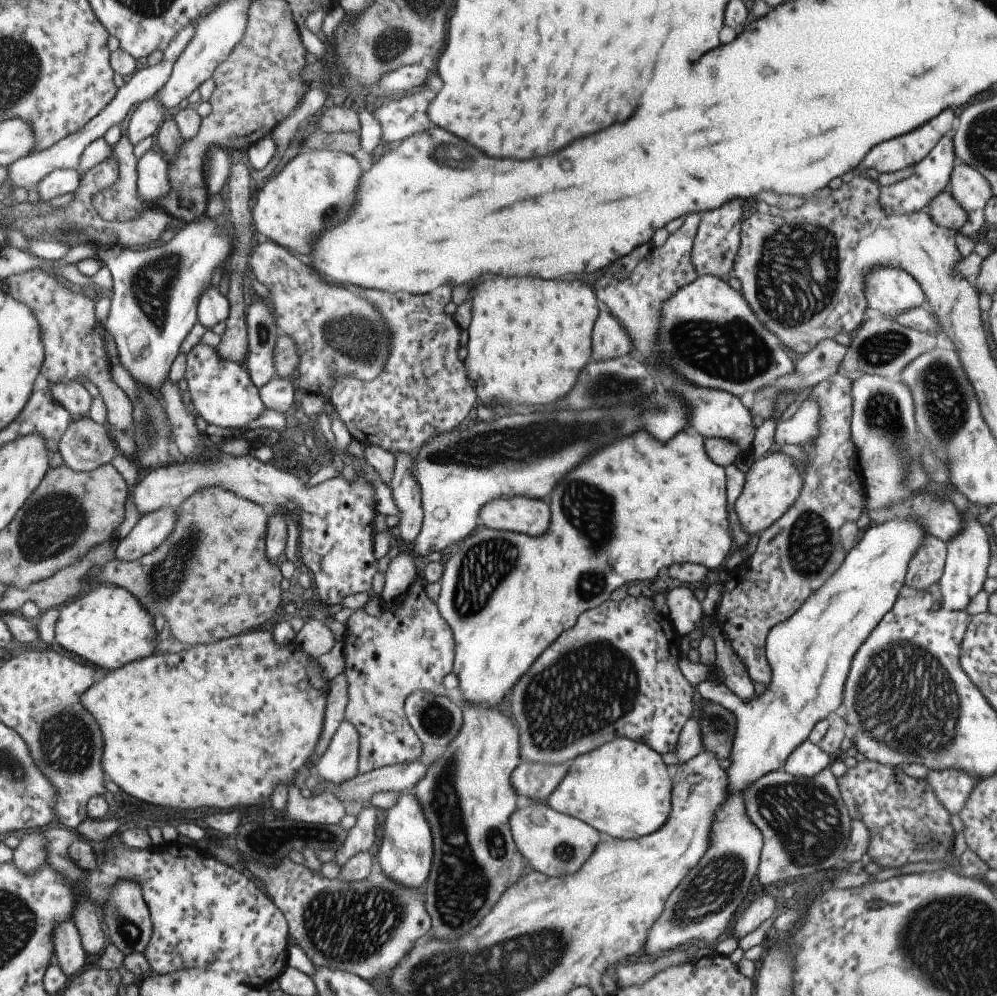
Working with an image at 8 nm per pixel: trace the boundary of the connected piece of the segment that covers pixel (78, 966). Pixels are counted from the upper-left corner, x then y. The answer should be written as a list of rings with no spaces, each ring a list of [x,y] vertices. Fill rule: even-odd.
[[[59,920],[53,928],[54,960],[69,980],[88,966],[88,957],[81,948],[79,933],[72,920]]]

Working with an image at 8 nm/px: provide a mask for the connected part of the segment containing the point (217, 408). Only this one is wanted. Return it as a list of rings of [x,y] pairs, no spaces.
[[[200,342],[185,353],[185,371],[182,380],[185,380],[187,384],[195,415],[201,416],[206,424],[213,424],[219,428],[243,428],[249,422],[253,422],[255,418],[259,418],[261,412],[265,410],[259,398],[258,388],[251,382],[247,370],[242,368],[242,363],[221,360],[211,346]]]

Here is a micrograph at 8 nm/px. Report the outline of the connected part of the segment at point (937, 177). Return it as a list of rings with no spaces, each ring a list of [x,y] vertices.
[[[949,132],[939,138],[939,142],[913,166],[911,175],[888,186],[878,187],[877,204],[885,214],[907,214],[921,210],[929,205],[929,202],[947,187],[949,176],[955,162],[955,152],[951,144],[952,133]]]

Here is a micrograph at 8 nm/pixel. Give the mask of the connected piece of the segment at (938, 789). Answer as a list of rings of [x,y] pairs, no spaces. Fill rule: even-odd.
[[[947,768],[947,770],[931,770],[926,775],[927,784],[941,806],[951,815],[963,810],[967,796],[981,782],[981,778],[971,778],[963,774],[963,770]]]

